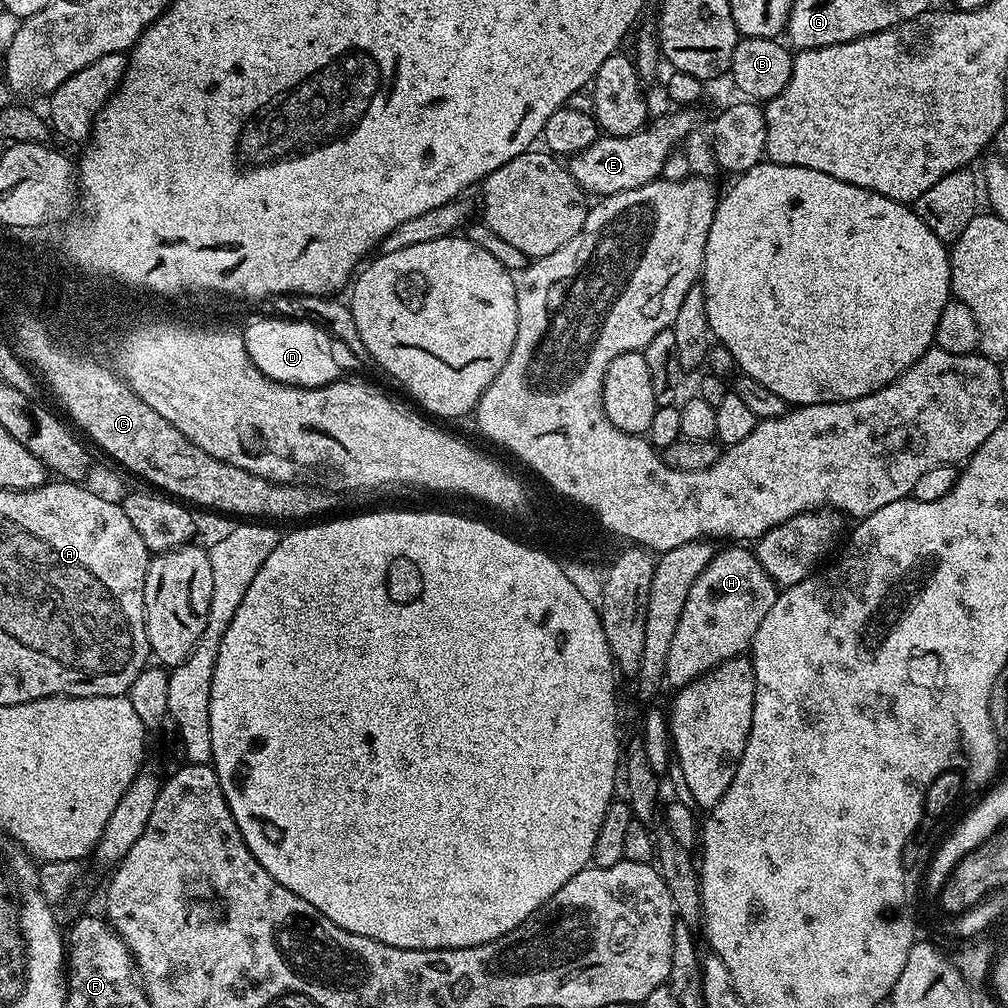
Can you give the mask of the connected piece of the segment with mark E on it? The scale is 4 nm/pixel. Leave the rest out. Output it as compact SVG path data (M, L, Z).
M672 110L660 116L638 132L627 134L604 134L593 144L575 153L570 160L570 171L573 179L580 184L585 193L596 198L612 196L622 190L634 190L646 186L646 182L661 179L663 164L675 153L680 143L692 132L692 116L688 110Z

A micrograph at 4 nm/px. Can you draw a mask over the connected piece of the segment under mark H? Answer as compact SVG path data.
M724 546L721 550L713 551L712 557L708 565L702 570L702 574L698 574L698 578L694 578L694 586L690 586L690 594L686 594L686 606L682 606L682 618L678 618L678 626L674 630L674 638L670 641L670 650L666 653L666 670L664 671L664 680L666 684L672 687L672 690L685 688L692 680L697 680L699 676L705 676L711 668L717 668L723 660L729 660L735 656L747 653L752 647L752 639L758 630L758 626L762 626L762 618L766 618L766 614L770 611L770 606L774 606L778 595L778 585L772 580L770 574L766 572L762 564L756 557L755 551L748 546Z

